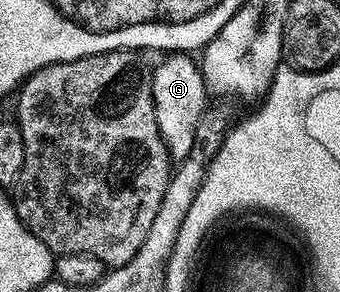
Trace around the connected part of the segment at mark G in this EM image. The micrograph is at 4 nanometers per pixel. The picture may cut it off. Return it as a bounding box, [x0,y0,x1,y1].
[151,51,209,163]

